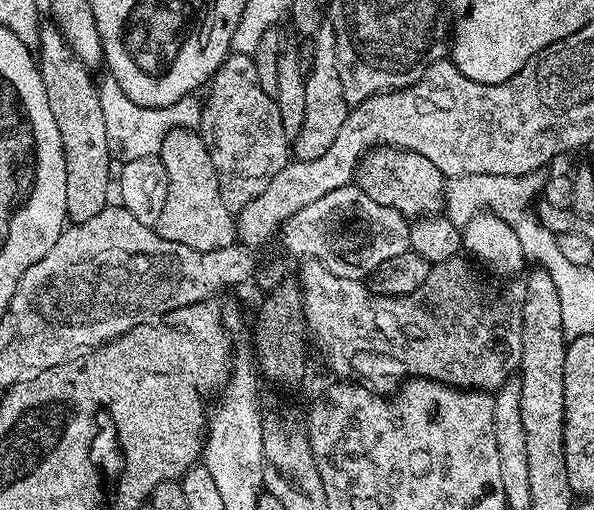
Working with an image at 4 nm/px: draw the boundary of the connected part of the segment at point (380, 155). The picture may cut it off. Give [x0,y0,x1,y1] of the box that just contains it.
[355,146,445,217]

